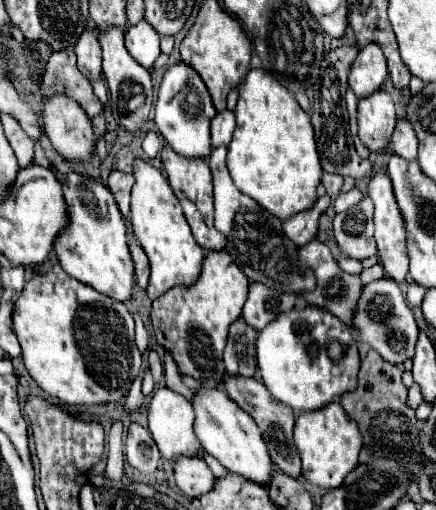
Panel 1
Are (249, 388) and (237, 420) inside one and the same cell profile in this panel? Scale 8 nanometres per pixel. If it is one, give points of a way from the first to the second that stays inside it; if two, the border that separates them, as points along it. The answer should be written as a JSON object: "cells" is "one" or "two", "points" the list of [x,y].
{"cells":"two","points":[[218,387],[255,420],[257,427],[261,430],[263,441],[269,450],[275,467]]}

